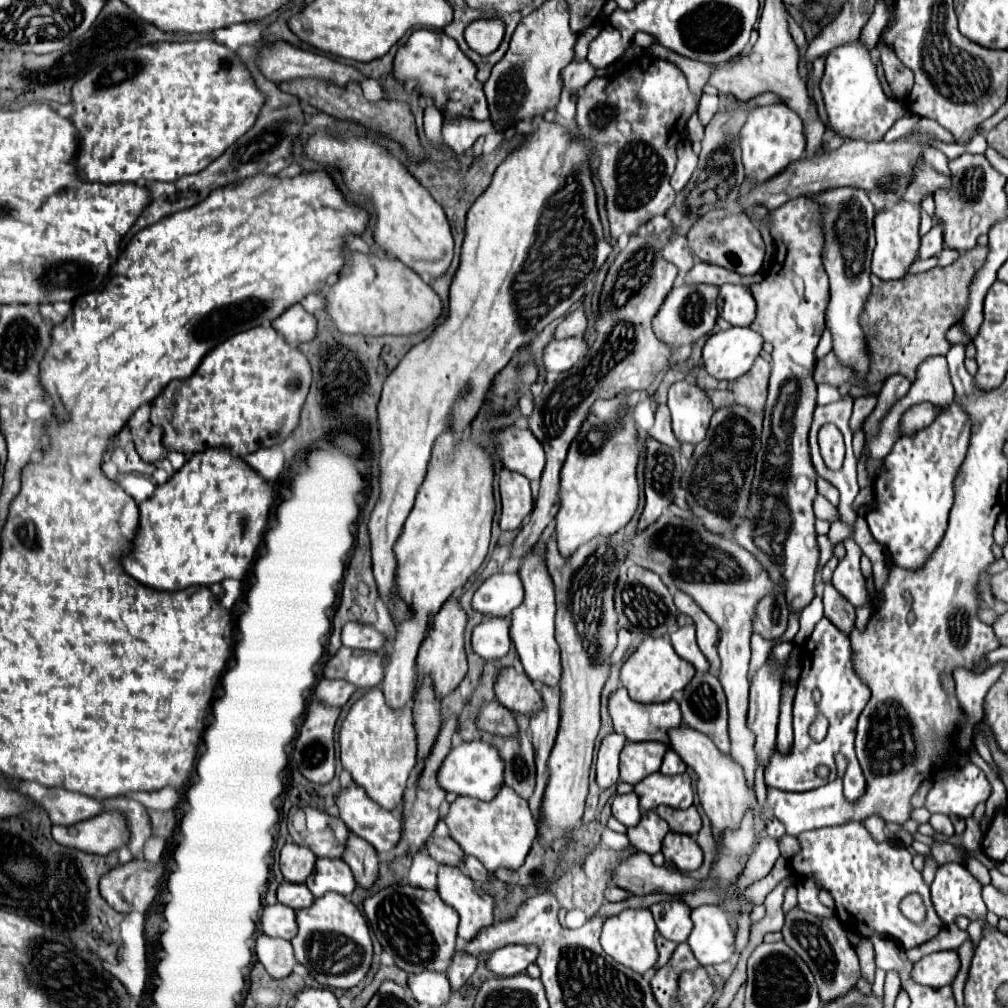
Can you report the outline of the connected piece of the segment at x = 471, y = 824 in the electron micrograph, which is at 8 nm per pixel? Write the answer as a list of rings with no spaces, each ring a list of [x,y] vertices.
[[[503,786],[491,802],[459,796],[451,802],[445,824],[449,826],[449,834],[461,846],[461,850],[481,860],[489,872],[495,872],[501,866],[513,870],[519,868],[529,854],[533,840],[537,838],[537,824],[531,816],[527,800],[523,800],[517,792],[511,792],[507,786]]]

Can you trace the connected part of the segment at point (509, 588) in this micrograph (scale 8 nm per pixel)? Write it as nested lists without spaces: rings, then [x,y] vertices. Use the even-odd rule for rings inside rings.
[[[517,574],[489,576],[473,596],[473,610],[485,616],[509,616],[523,602],[523,584]]]

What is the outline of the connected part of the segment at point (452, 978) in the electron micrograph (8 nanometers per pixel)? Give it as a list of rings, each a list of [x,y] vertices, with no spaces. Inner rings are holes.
[[[455,952],[453,958],[451,958],[451,964],[447,968],[447,978],[449,978],[449,984],[453,988],[453,992],[457,992],[469,978],[471,974],[475,972],[477,968],[477,958],[475,956],[469,956],[465,952]]]

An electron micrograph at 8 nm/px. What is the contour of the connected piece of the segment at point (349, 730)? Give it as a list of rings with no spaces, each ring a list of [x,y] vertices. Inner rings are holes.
[[[371,688],[349,710],[339,730],[341,764],[353,780],[365,788],[369,798],[385,810],[393,810],[403,798],[407,778],[417,764],[417,736],[413,728],[411,704],[403,708],[389,708],[381,688]]]

